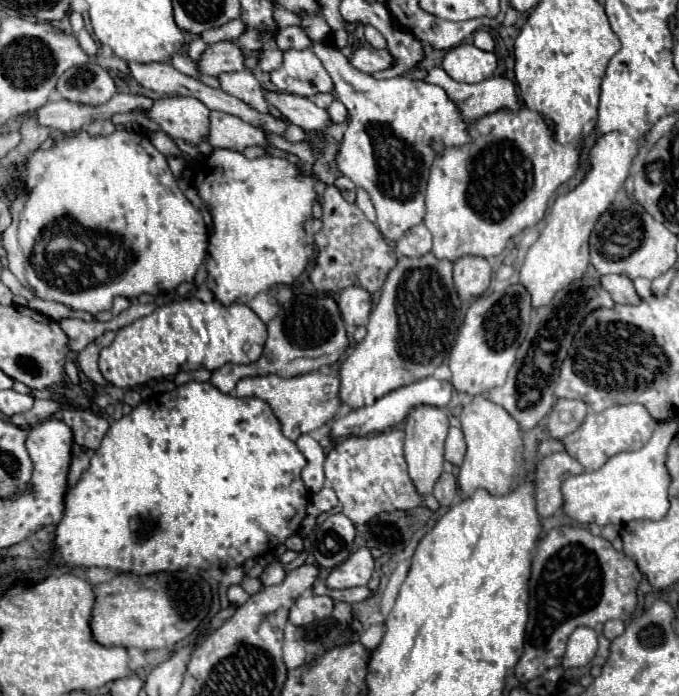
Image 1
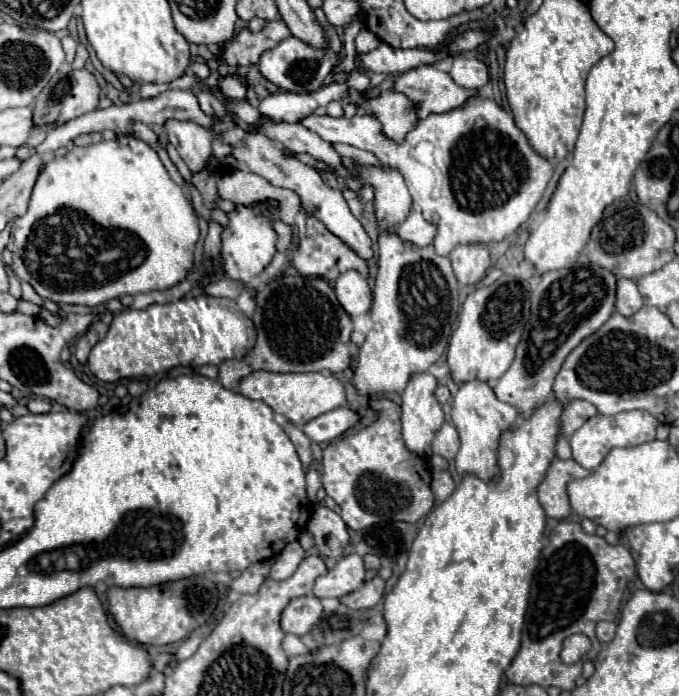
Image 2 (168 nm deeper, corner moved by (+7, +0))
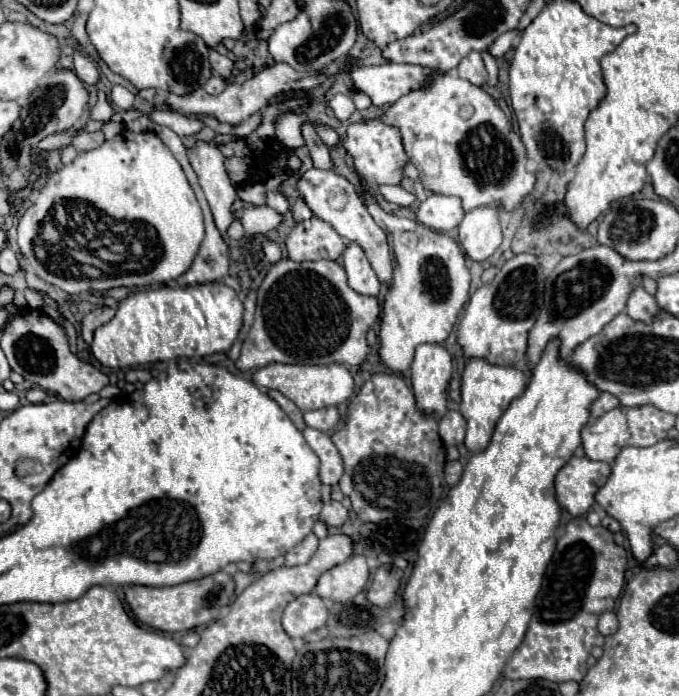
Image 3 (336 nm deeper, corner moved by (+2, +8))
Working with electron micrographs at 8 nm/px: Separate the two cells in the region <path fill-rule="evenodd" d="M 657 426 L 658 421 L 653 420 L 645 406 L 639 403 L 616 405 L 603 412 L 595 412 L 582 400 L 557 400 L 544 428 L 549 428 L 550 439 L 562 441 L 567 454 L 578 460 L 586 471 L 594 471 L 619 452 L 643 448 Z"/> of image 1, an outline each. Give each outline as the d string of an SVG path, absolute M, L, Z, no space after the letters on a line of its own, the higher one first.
M557 400L544 428L549 428L550 439L562 441L572 432L576 432L590 411L590 407L582 400Z
M639 403L616 405L603 412L591 410L576 432L562 439L562 444L567 454L578 460L586 471L594 471L603 467L609 458L619 452L632 452L643 448L657 426L658 421L649 416L645 406Z

